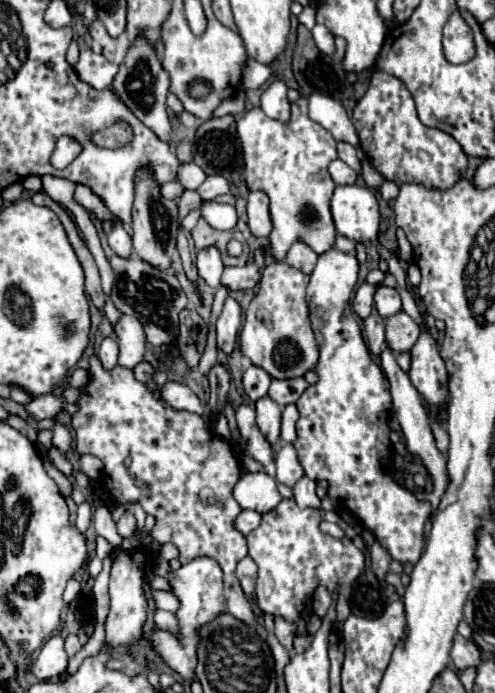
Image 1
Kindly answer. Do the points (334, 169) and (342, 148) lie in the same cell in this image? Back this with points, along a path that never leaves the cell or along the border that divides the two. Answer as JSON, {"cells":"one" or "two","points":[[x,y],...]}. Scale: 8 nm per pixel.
{"cells":"two","points":[[338,157],[361,176]]}

